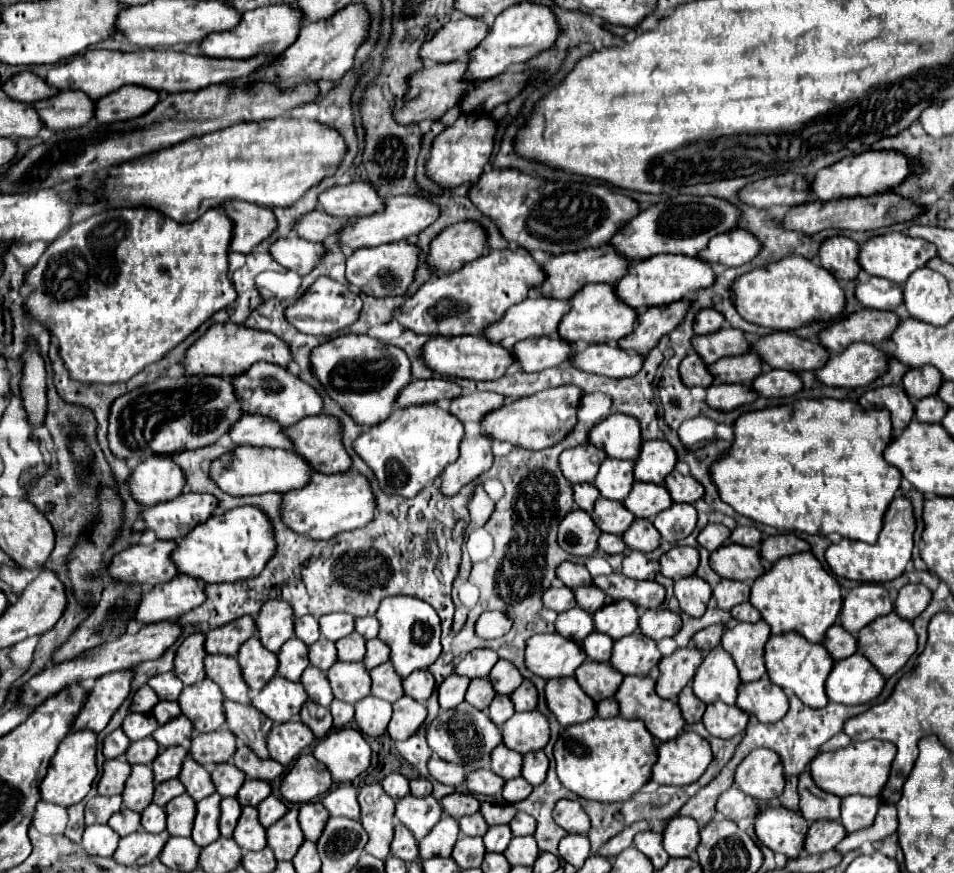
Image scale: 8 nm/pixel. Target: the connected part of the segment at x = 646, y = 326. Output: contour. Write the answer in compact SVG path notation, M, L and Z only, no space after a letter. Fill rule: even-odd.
M685 300L667 306L647 308L637 316L637 324L633 332L617 342L619 348L645 356L657 344L657 338L661 338L661 334L669 334L669 330L673 330L673 326L681 322L687 308L689 306L685 306Z

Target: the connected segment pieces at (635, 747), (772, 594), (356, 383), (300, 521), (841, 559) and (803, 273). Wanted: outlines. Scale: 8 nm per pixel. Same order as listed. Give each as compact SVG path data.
M591 718L583 724L567 726L553 748L557 776L561 784L587 800L623 802L635 794L651 778L657 748L653 736L645 730L643 722L615 718Z
M801 552L777 560L771 570L761 574L751 586L749 602L771 626L773 636L797 632L809 642L821 642L825 630L837 622L843 598L837 580L823 570L817 558L811 552Z
M345 334L319 344L309 354L311 372L321 382L323 390L333 398L345 414L349 414L359 426L371 428L383 422L391 410L397 394L411 382L409 358L397 346L381 344L371 336Z
M311 474L311 480L299 488L283 494L281 518L295 534L305 534L315 540L329 540L345 530L361 528L373 520L375 498L371 494L367 478L361 474Z
M903 496L893 498L885 512L885 524L879 534L877 544L867 546L865 542L853 542L853 540L841 540L839 544L831 544L825 552L825 560L829 568L843 578L849 580L859 580L859 582L889 582L895 580L905 572L905 568L911 562L911 550L913 550L913 530L915 530L915 518L913 518L913 508L911 502Z
M785 256L763 268L739 276L731 284L731 300L743 320L773 330L797 330L813 320L837 318L845 308L845 296L835 278L803 256Z

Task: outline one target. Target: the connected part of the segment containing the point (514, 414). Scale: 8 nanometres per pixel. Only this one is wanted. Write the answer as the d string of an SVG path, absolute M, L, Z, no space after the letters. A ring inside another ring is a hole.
M559 386L559 388L547 388L533 396L507 400L505 406L485 414L481 418L481 430L491 440L503 440L511 442L517 448L527 450L543 450L549 446L555 446L561 442L575 426L577 422L577 406L581 400L581 390L577 386Z

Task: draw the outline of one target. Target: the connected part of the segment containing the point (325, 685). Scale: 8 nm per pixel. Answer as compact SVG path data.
M309 666L301 676L301 684L303 684L309 700L313 700L325 708L331 704L333 692L329 690L329 680L327 680L327 674L323 670Z

